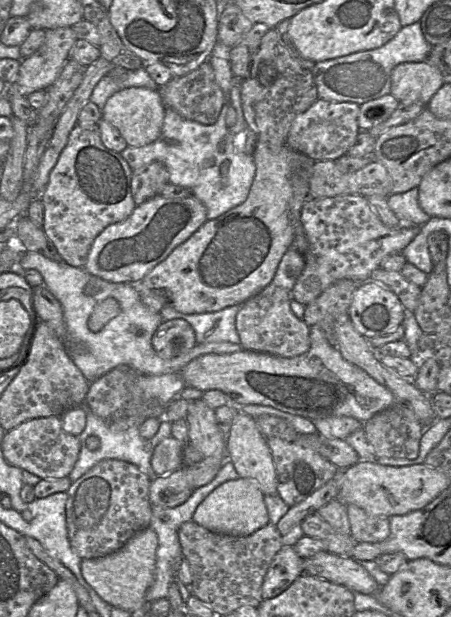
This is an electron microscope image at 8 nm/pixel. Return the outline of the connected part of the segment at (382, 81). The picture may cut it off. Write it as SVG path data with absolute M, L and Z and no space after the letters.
M420 22L402 27L383 46L355 52L346 56L317 62L312 75L318 91L318 98L329 102L363 103L390 94L391 74L401 63L427 62L433 47L425 40Z

